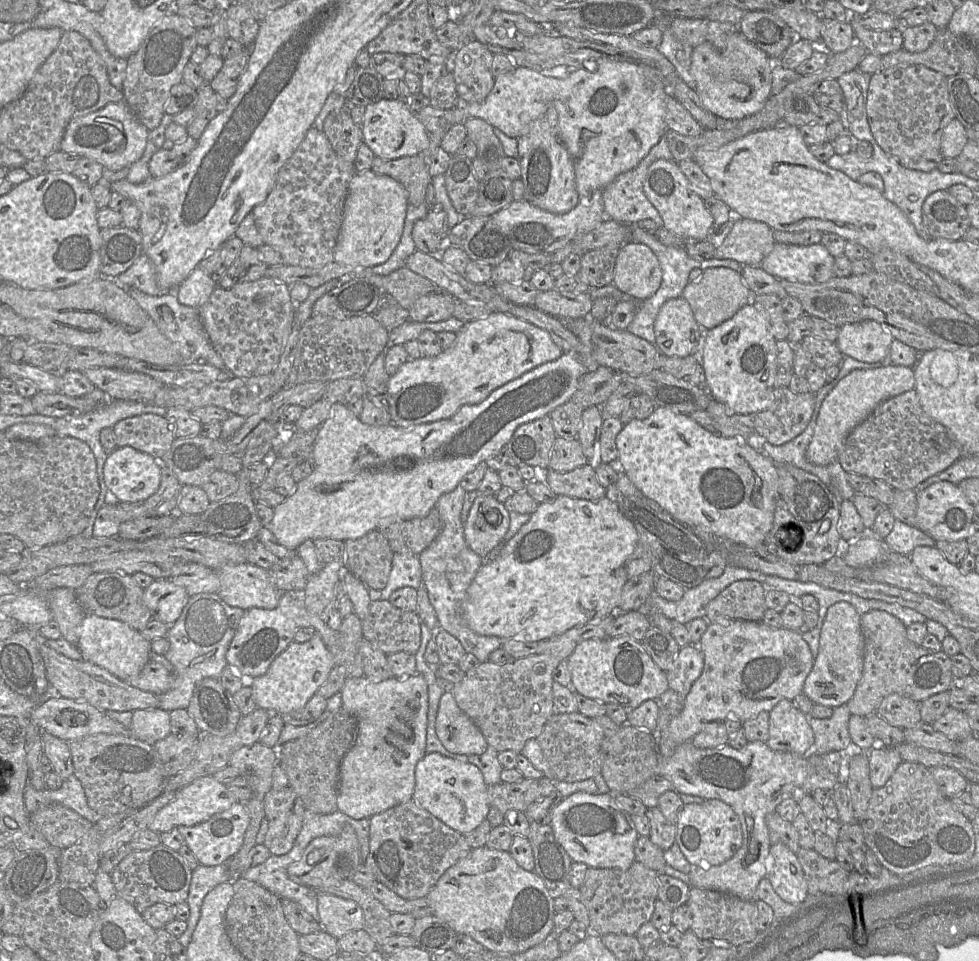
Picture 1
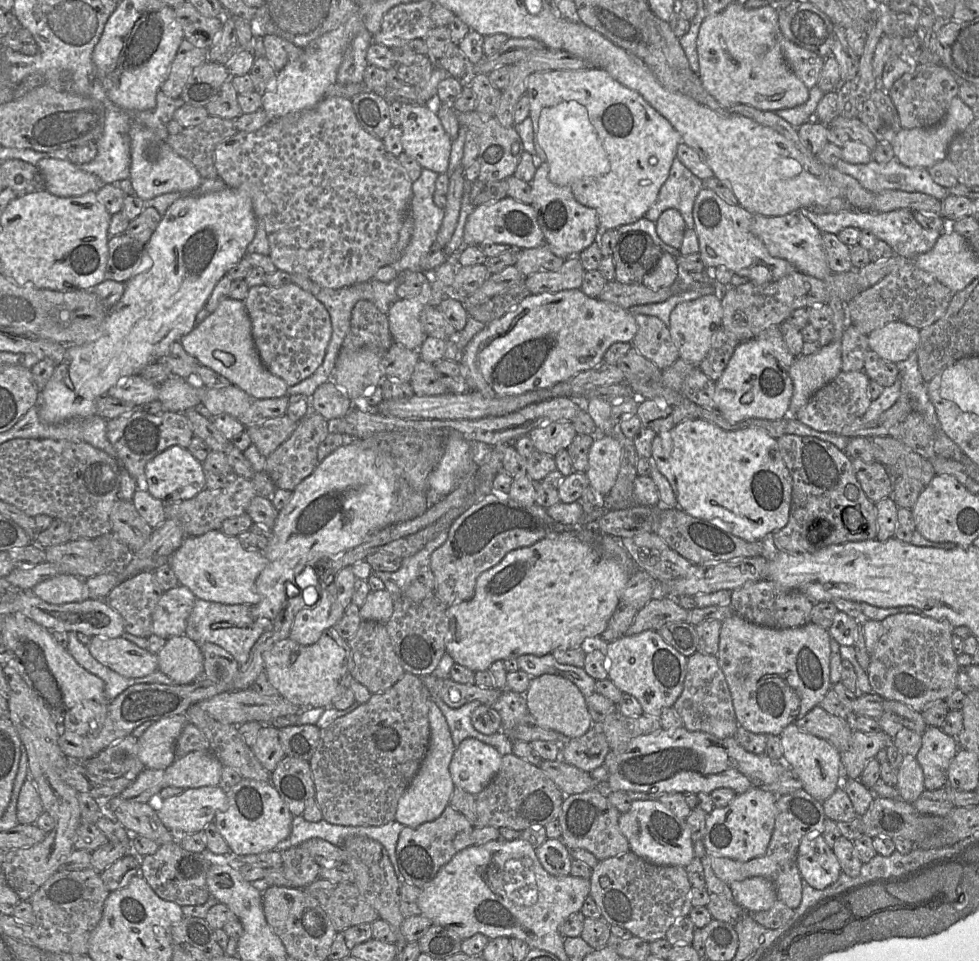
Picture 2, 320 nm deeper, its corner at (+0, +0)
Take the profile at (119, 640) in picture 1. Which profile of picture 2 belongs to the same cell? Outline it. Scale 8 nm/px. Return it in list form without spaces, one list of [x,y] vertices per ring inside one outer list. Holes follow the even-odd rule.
[[[30,591],[15,592],[15,612],[21,612],[26,617],[49,629],[51,632],[81,632],[90,637],[118,638],[125,632],[124,619],[110,607],[105,599],[86,599],[82,602],[50,604],[32,594]]]

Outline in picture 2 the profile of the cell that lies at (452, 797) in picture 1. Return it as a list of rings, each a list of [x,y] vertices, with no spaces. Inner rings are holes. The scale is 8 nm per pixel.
[[[466,738],[455,748],[449,772],[455,787],[477,794],[497,775],[501,761],[502,756],[494,747]]]

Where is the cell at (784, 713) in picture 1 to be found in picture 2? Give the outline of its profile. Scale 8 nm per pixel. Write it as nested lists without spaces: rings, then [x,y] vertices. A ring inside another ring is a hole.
[[[795,723],[783,729],[780,739],[783,761],[799,776],[803,788],[820,802],[828,799],[843,781],[841,752],[826,740],[801,731]]]

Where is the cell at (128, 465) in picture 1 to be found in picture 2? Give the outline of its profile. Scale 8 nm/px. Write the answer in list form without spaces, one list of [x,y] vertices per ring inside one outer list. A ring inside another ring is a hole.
[[[171,446],[159,453],[145,465],[144,481],[137,489],[146,489],[153,497],[164,503],[174,503],[195,497],[206,488],[206,471],[187,448]]]

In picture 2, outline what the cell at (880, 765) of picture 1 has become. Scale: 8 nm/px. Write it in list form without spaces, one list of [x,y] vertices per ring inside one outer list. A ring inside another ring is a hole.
[[[929,726],[925,730],[916,759],[922,767],[927,791],[947,785],[948,767],[959,749],[957,739],[946,734],[941,727]]]

